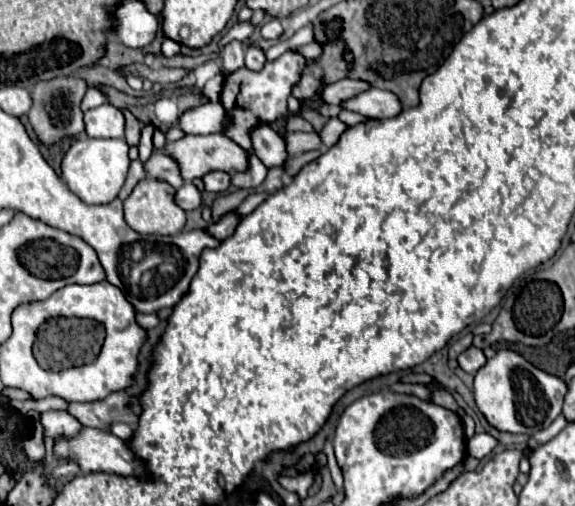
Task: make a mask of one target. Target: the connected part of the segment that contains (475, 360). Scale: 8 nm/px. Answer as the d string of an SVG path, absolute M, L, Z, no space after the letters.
M471 347L471 349L467 349L465 353L461 353L461 355L457 357L457 361L459 361L459 367L461 367L461 369L465 369L465 371L471 373L471 375L475 375L475 373L487 363L487 357L483 355L481 349Z

